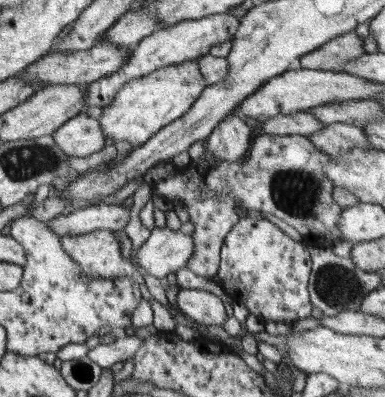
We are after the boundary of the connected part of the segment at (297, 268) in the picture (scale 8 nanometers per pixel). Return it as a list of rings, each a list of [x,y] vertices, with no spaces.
[[[243,218],[229,230],[229,236],[225,236],[221,248],[221,264],[213,280],[217,280],[217,284],[227,292],[227,296],[231,296],[231,300],[243,304],[249,310],[249,314],[257,316],[259,322],[279,322],[291,326],[293,322],[311,314],[311,304],[307,298],[309,270],[313,270],[309,254],[299,242],[293,242],[265,218]]]

